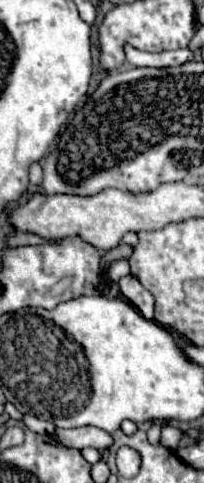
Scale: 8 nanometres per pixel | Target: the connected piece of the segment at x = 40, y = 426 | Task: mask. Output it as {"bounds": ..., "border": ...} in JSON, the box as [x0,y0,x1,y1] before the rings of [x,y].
{"bounds":[23,415,55,435],"border":[[[24,415],[23,422],[27,428],[41,435],[53,435],[55,432],[55,425],[51,421],[39,419],[35,415]]]}

